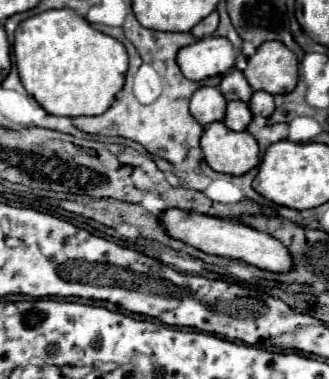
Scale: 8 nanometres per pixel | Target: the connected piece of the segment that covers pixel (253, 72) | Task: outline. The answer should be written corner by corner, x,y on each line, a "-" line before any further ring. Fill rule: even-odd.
266,41
248,59
244,71
254,91
290,93
298,83
298,57
280,41

